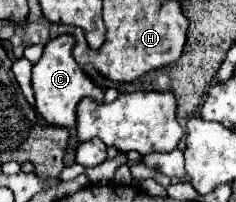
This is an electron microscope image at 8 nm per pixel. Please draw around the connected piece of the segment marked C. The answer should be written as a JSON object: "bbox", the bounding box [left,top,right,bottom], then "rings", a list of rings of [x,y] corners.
{"bbox":[33,34,105,130],"rings":[[[63,34],[45,44],[41,60],[33,66],[33,90],[35,90],[35,108],[37,112],[53,126],[63,126],[73,130],[77,124],[77,104],[81,98],[89,96],[97,102],[103,102],[105,90],[95,86],[95,82],[81,70],[73,58],[75,36]]]}

